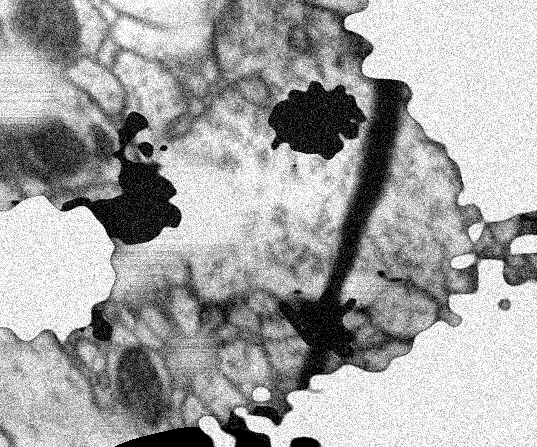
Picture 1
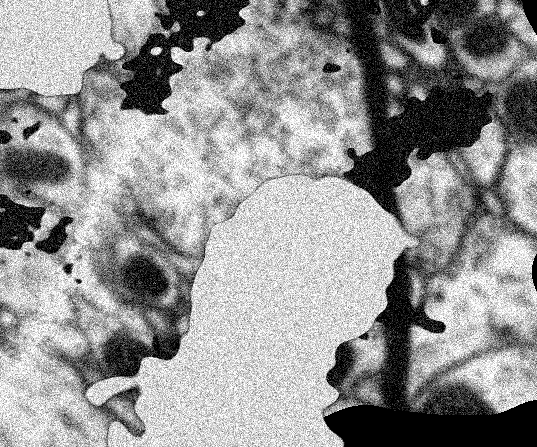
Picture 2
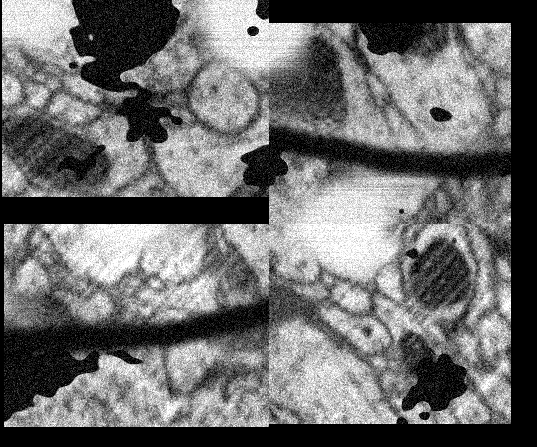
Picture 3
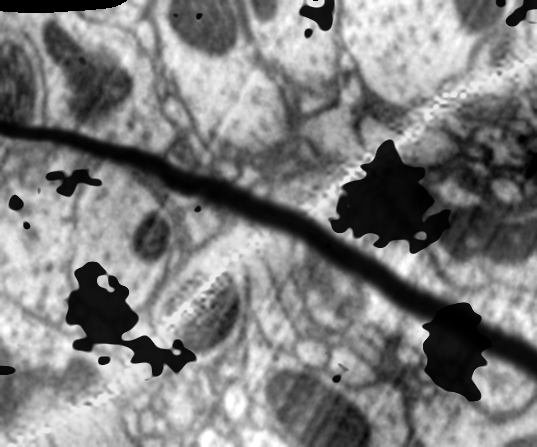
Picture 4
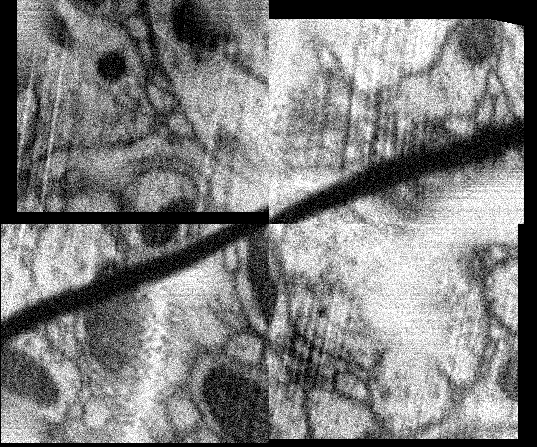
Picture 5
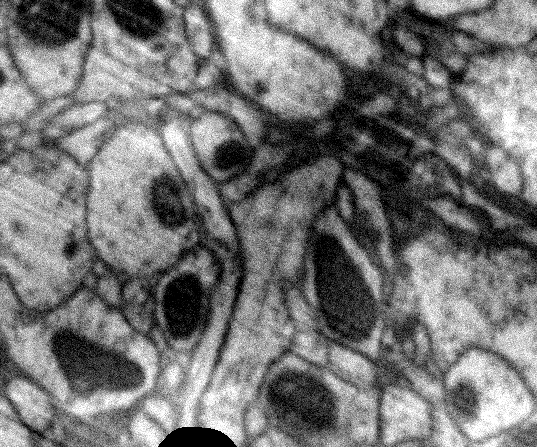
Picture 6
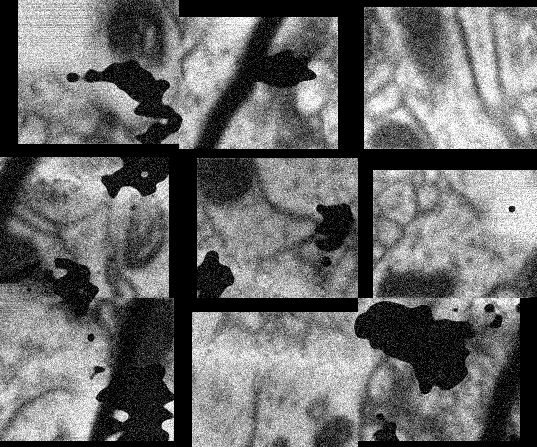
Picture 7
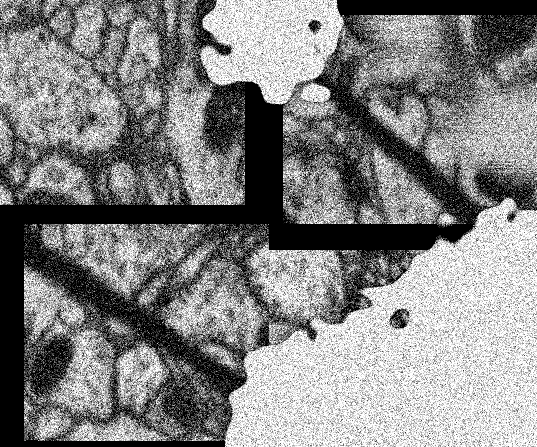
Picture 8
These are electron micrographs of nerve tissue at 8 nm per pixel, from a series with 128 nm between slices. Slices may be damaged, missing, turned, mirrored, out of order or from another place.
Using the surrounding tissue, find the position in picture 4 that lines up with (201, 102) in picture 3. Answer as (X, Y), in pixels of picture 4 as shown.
(479, 374)

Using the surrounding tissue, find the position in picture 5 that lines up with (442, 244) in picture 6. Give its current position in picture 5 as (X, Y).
(359, 238)

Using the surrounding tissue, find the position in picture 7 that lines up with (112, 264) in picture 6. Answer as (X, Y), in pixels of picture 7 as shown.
(418, 180)

